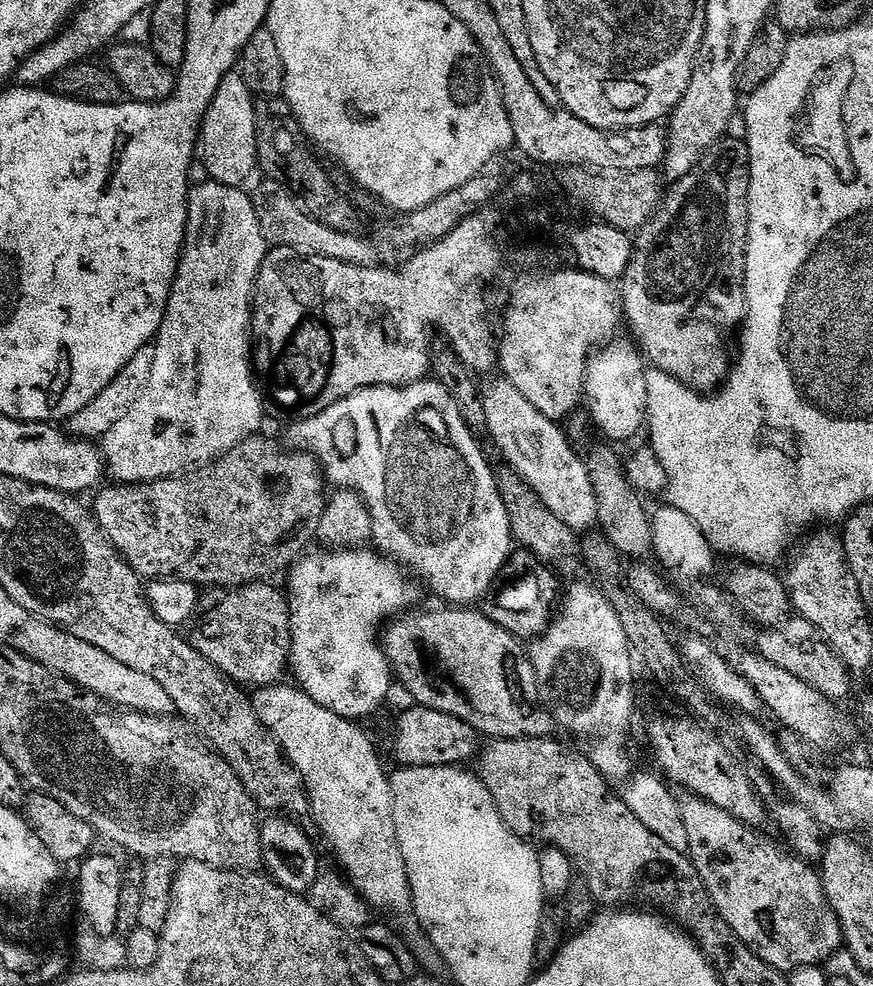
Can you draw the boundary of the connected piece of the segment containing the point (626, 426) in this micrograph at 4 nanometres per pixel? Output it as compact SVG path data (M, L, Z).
M615 341L589 353L583 371L582 404L595 426L607 441L624 442L643 431L646 422L647 381L649 367L641 353Z

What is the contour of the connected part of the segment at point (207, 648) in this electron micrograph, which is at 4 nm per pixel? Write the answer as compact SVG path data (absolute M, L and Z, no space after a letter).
M255 581L251 584L239 585L231 589L222 602L214 607L204 618L197 640L202 656L220 668L233 682L240 686L259 688L278 686L287 683L290 676L291 642L291 612L289 610L289 595L280 590L274 592L272 583Z

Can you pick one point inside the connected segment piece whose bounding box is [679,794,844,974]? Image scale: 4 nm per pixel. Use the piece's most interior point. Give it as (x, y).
(774, 902)

